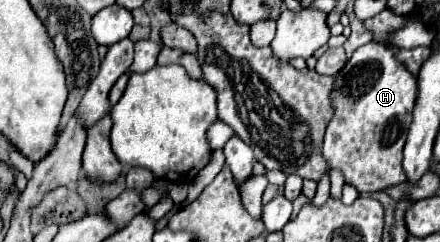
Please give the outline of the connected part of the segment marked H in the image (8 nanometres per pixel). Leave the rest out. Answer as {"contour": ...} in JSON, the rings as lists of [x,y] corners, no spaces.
{"contour":[[[376,41],[358,47],[346,67],[334,77],[334,119],[326,129],[322,149],[330,169],[340,169],[346,183],[354,185],[360,193],[372,193],[404,183],[404,133],[408,133],[412,123],[416,93],[416,77],[404,69],[388,47]]]}

